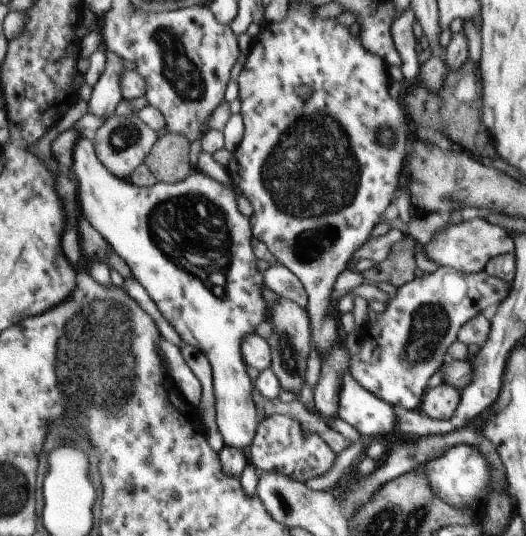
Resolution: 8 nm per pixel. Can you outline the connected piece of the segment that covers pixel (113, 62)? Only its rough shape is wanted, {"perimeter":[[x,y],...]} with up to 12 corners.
{"perimeter":[[105,54],[105,70],[92,87],[88,113],[107,120],[122,100],[123,60]]}

